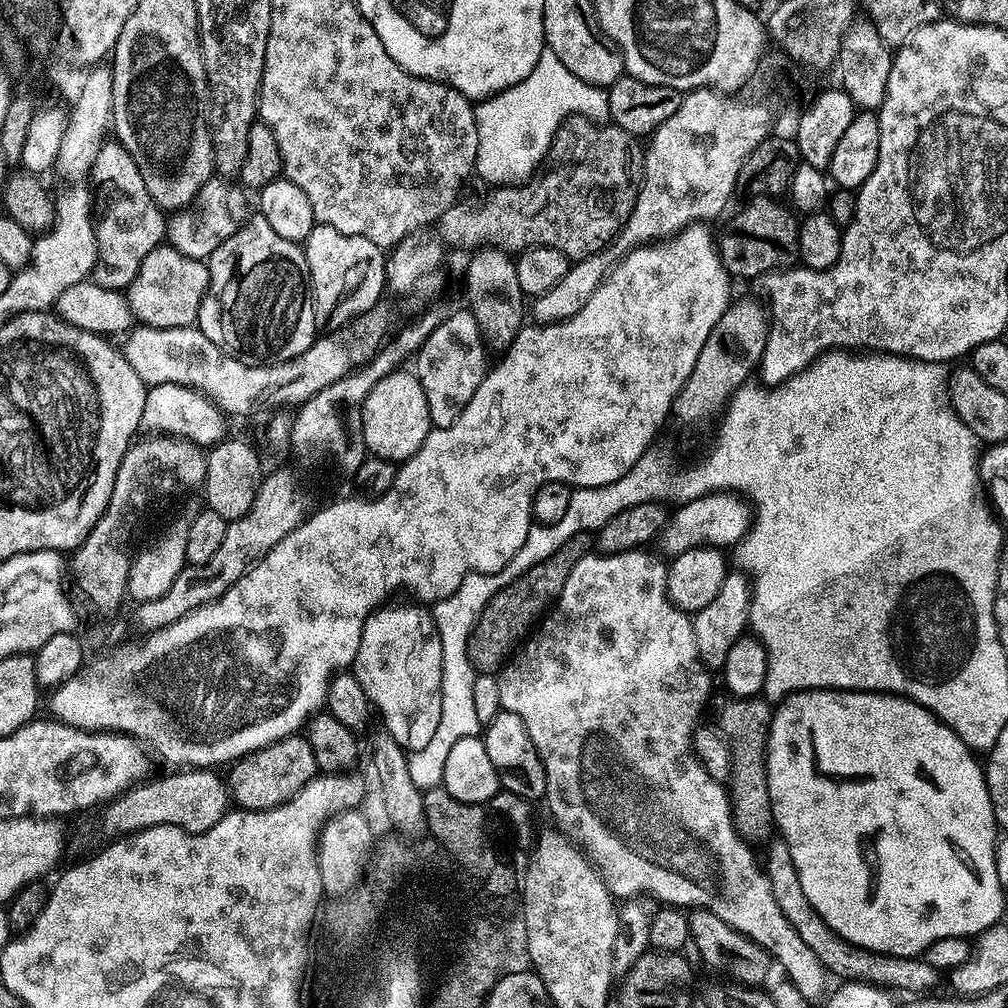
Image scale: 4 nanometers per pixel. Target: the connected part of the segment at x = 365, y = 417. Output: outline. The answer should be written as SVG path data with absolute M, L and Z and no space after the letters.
M404 371L386 374L386 378L382 378L374 390L370 390L370 394L366 394L360 413L365 449L371 455L389 462L409 460L433 429L430 410L426 406L426 394L422 394L415 371Z

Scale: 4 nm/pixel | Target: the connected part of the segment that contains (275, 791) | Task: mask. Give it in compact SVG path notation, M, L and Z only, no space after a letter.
M300 734L283 736L281 740L268 743L259 752L249 752L231 765L232 773L226 776L230 796L241 809L249 812L261 812L267 808L276 808L280 804L299 796L308 783L318 775L318 758L307 738Z

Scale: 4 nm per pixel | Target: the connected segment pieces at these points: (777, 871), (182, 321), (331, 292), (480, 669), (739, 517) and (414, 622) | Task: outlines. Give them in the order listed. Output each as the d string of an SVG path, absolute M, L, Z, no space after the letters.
M776 838L767 845L768 868L766 864L766 875L770 882L770 890L774 894L774 902L778 902L778 910L786 914L786 922L798 930L798 938L818 954L818 958L828 969L833 977L841 976L844 982L859 982L872 984L876 988L893 990L897 988L900 992L912 992L908 994L928 994L933 991L942 973L934 966L930 966L923 958L914 956L891 956L885 952L866 950L862 946L850 943L842 938L816 913L814 906L810 906L810 898L802 891L802 882L798 879L798 870L794 870L794 858L790 858L790 846L782 838Z
M161 246L150 250L146 258L142 258L138 274L134 282L126 289L128 305L133 317L141 325L154 328L186 327L195 325L200 314L200 304L204 300L204 293L208 291L208 265L203 260L195 260L189 256L183 256L177 248Z
M317 224L302 247L312 279L316 319L321 329L336 331L382 300L383 292L386 292L386 252L374 246L370 238L342 234L342 230L334 230L334 226Z
M579 532L574 534L574 538L566 538L554 554L545 560L537 560L536 564L530 569L524 571L524 575L513 579L512 583L505 584L494 598L482 610L478 622L472 625L468 634L468 657L473 666L476 667L477 673L496 674L508 663L510 657L517 651L518 645L533 631L534 625L549 611L550 605L559 596L566 578L570 578L570 570L582 559L583 556L589 555L594 548L594 536L591 532Z
M712 492L708 496L699 496L679 505L669 515L658 537L661 548L659 551L665 557L675 558L678 554L686 554L686 550L695 548L728 550L744 539L749 523L749 505L739 495L731 492Z
M388 607L377 608L364 623L354 675L375 711L384 715L385 729L416 732L415 743L425 744L442 714L442 642L427 607Z

